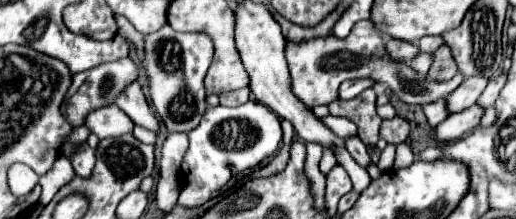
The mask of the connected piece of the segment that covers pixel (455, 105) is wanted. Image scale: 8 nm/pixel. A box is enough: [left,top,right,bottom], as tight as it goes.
[446,77,488,113]

